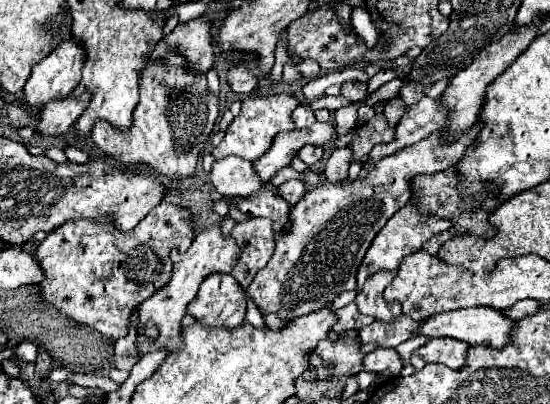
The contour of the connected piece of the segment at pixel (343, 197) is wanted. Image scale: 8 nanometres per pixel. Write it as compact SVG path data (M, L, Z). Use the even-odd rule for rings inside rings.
M475 123L467 133L463 133L455 143L445 143L443 131L435 131L427 139L415 143L415 147L405 147L387 159L381 159L365 177L345 183L323 183L307 193L307 197L297 203L291 213L291 227L285 235L277 239L277 247L269 263L255 275L249 285L249 297L257 303L261 313L277 313L281 319L293 319L299 315L307 315L311 311L321 309L335 301L341 291L349 291L357 287L357 269L375 239L375 235L383 229L383 225L411 199L411 179L421 173L437 173L443 169L455 167L459 159L463 159L463 151L467 151L467 143L479 135L479 127L483 123Z

